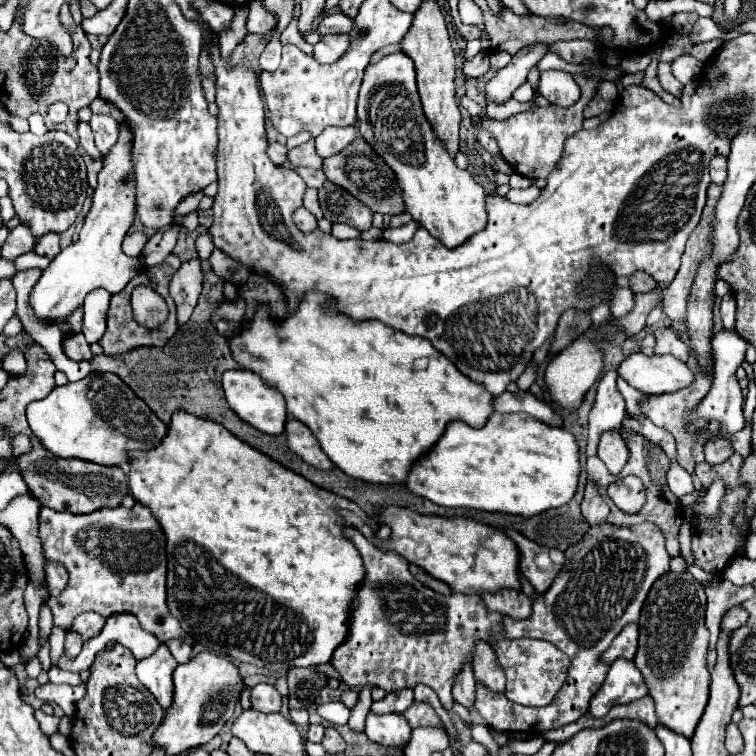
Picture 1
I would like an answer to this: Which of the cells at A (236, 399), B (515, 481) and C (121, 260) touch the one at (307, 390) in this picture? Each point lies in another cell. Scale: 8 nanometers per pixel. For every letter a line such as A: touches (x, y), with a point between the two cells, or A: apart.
A: touches (270, 385)
B: touches (441, 436)
C: apart

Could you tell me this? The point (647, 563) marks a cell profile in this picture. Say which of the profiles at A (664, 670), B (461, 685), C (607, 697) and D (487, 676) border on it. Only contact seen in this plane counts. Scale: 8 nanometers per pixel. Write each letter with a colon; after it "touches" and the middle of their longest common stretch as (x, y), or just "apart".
A: touches (647, 595)
B: touches (475, 695)
C: touches (599, 689)
D: touches (489, 690)

